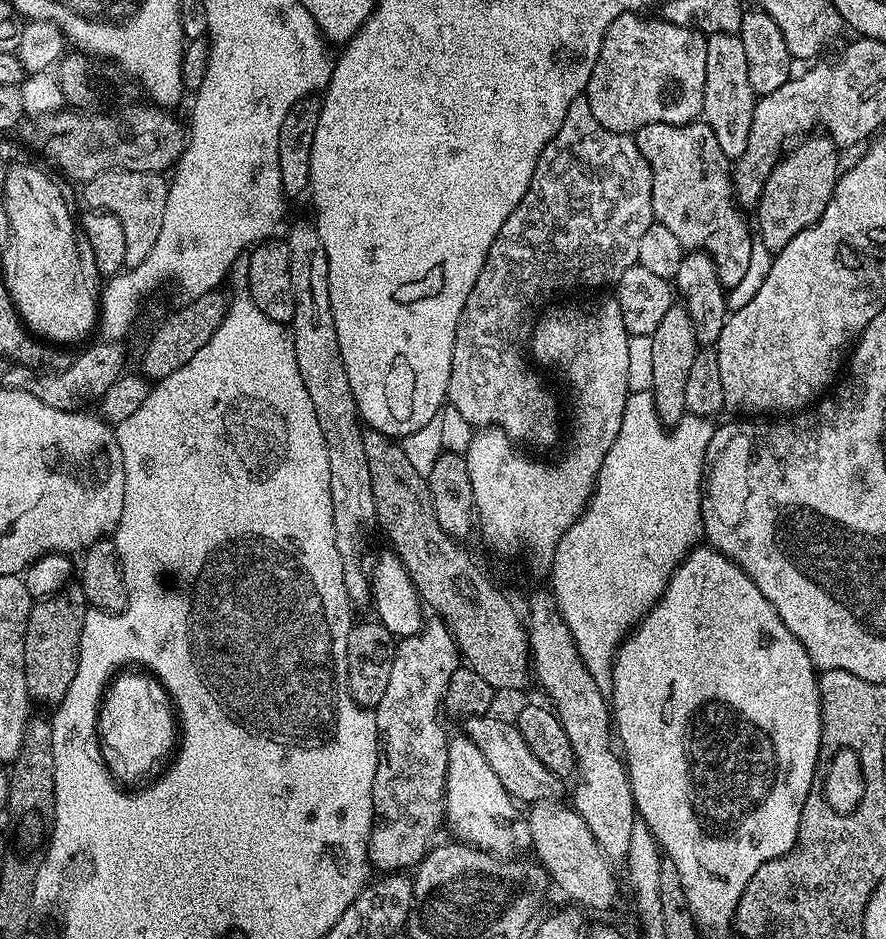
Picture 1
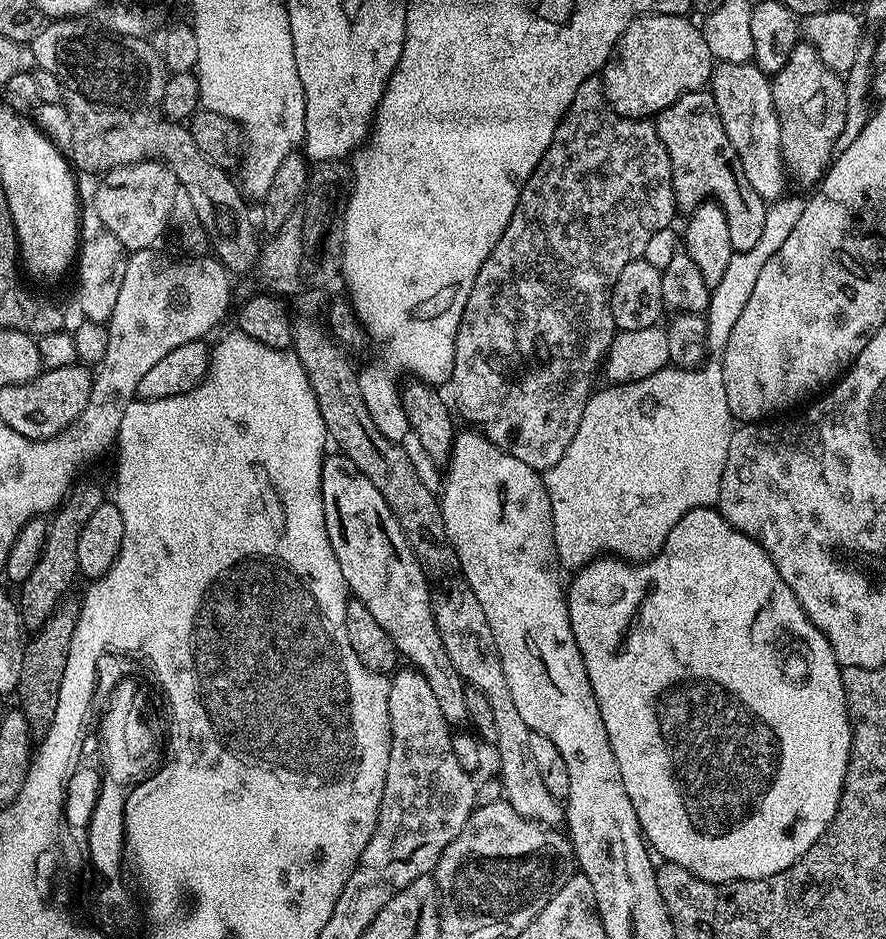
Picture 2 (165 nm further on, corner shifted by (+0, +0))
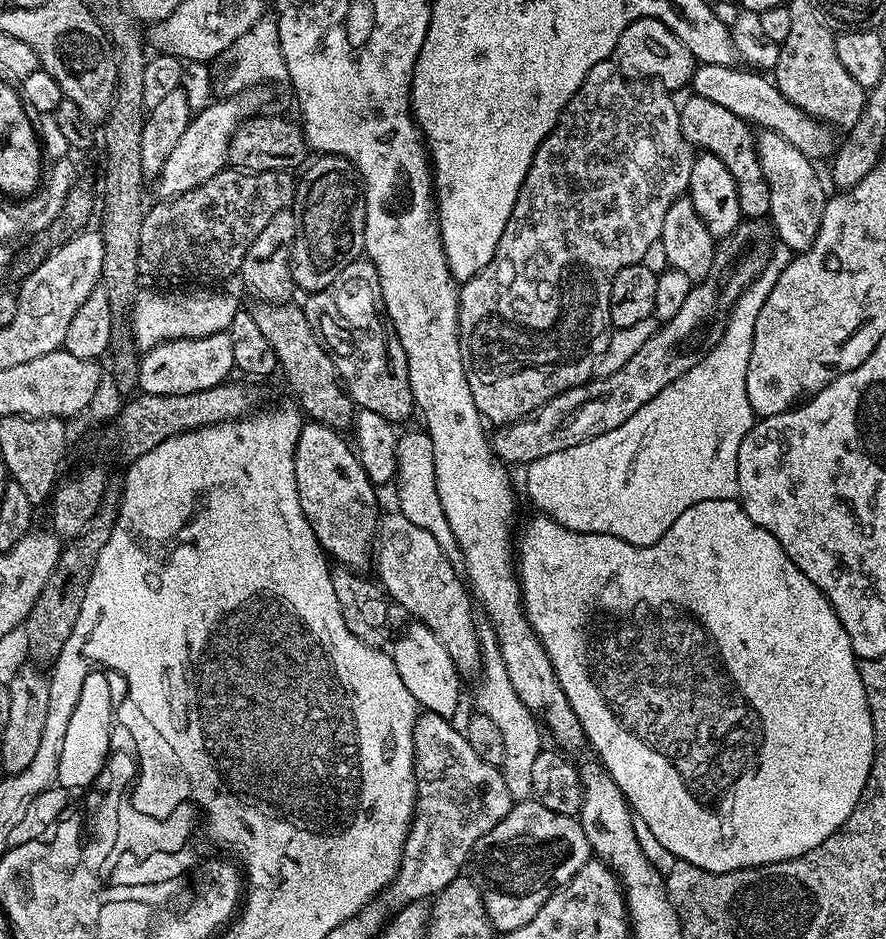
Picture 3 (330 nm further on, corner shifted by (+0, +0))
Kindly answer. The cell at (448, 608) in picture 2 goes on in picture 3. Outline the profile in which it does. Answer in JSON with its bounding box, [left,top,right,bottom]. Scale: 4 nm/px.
[374,510,482,674]

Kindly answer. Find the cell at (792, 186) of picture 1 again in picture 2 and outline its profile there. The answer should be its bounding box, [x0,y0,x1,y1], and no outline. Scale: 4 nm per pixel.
[772,42,846,185]

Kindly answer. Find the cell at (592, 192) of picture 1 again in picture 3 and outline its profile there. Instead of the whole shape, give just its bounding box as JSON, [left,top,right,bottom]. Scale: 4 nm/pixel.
[459,58,694,426]

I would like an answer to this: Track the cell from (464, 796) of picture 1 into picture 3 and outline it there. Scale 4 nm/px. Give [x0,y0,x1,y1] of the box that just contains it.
[390,622,462,717]

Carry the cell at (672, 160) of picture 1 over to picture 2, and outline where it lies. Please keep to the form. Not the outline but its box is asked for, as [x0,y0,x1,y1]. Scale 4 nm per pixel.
[654,91,768,253]

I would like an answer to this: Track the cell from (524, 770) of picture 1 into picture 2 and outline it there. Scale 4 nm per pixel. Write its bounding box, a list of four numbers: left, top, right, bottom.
[322,455,469,725]

